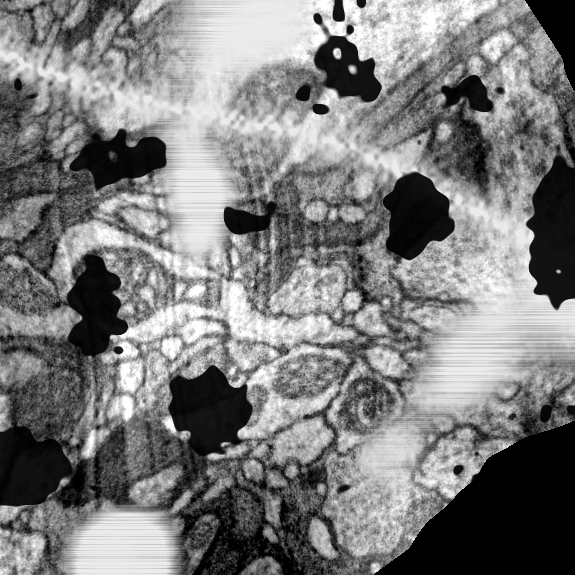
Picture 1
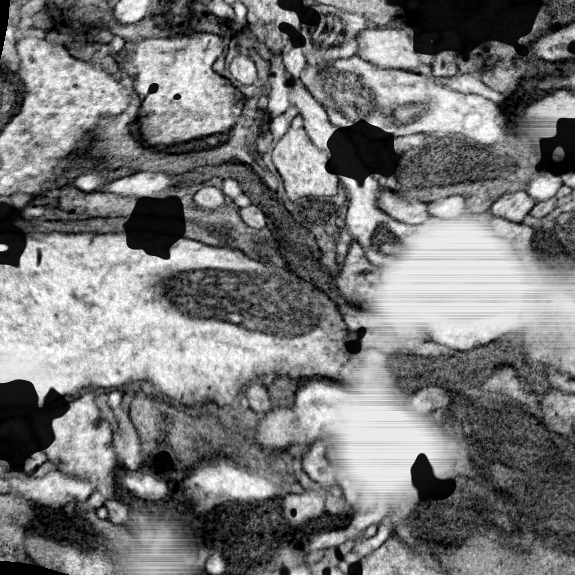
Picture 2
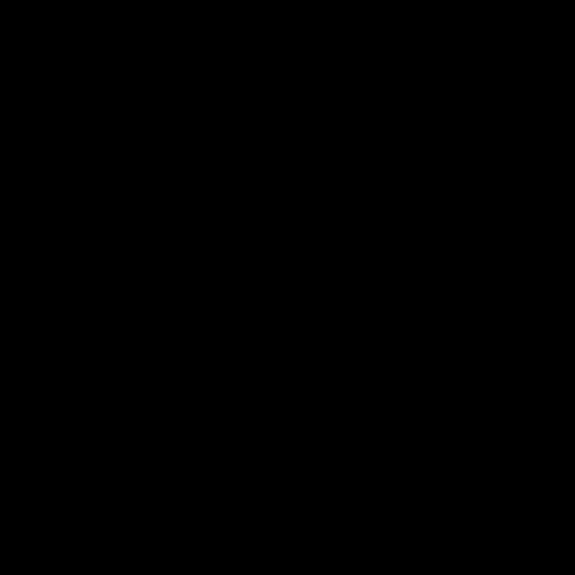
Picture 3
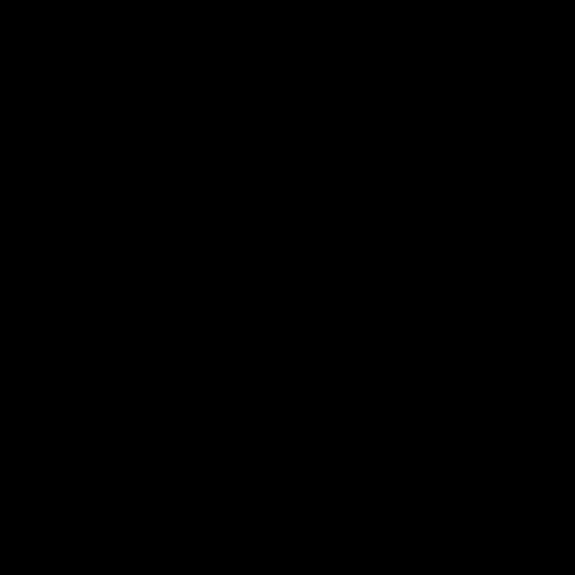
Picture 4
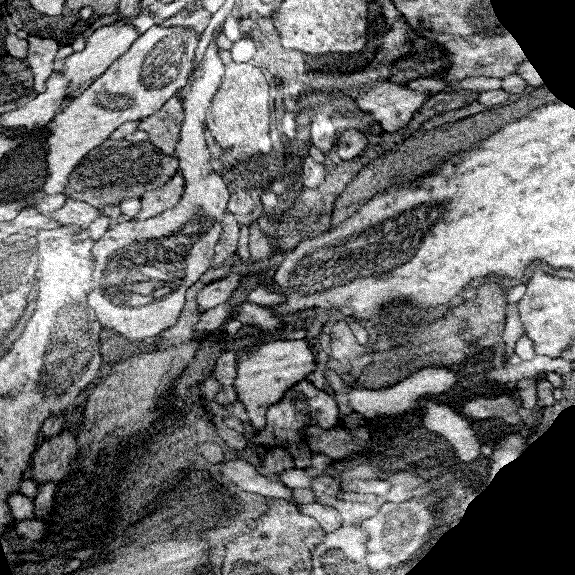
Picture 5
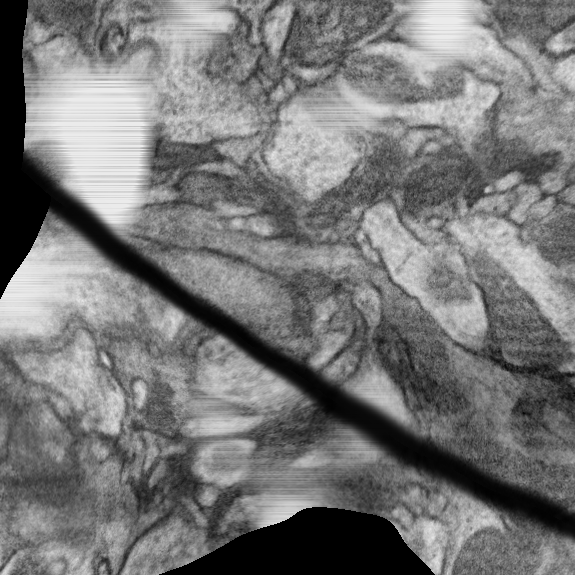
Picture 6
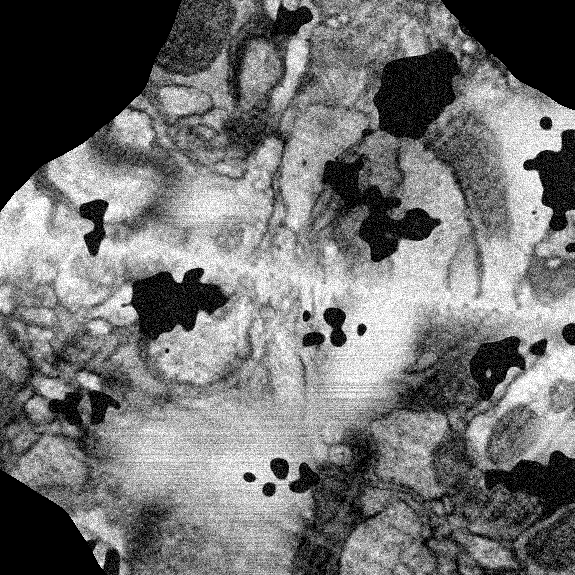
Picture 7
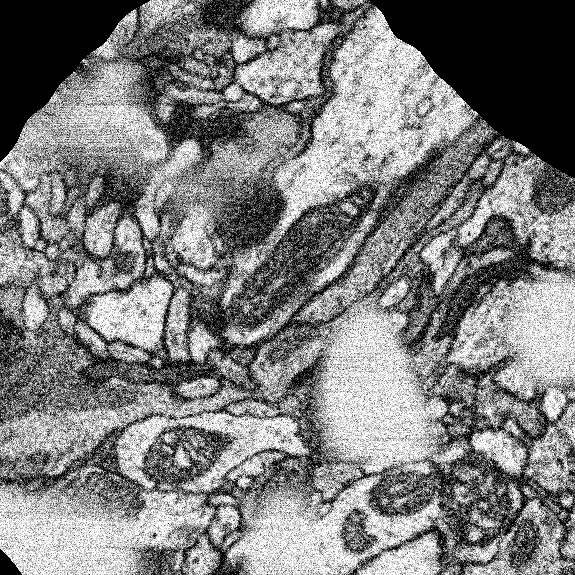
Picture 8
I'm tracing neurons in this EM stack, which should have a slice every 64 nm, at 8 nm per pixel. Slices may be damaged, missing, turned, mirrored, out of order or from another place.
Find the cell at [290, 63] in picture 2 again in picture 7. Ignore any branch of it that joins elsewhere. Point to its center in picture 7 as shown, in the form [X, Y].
[493, 553]

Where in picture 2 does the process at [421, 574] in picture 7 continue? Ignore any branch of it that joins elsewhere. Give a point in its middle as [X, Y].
[185, 104]

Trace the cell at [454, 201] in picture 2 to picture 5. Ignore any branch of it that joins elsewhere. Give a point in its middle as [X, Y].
[130, 205]

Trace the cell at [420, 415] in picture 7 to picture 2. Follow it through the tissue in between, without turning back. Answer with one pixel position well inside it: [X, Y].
[303, 169]

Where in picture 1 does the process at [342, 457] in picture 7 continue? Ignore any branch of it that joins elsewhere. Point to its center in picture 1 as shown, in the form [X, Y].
[351, 213]

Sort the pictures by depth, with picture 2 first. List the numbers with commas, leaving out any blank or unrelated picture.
2, 1, 5, 8, 6, 7

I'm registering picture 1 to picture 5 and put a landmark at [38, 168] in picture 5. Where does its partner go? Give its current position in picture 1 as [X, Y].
[152, 439]

